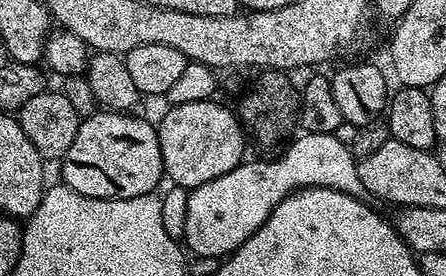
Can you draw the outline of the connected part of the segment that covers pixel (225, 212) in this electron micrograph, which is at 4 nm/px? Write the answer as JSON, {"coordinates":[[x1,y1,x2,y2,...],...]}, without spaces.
{"coordinates":[[302,132,280,155,268,159,271,160,243,161,230,173,205,182,188,194,183,241,194,256,221,259,232,254,265,223,286,196,299,188,329,187,362,201,368,198,352,150,333,134]]}

